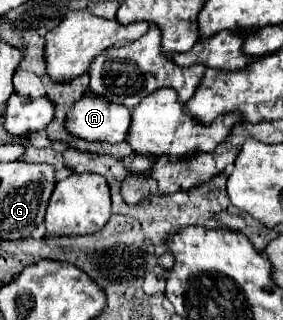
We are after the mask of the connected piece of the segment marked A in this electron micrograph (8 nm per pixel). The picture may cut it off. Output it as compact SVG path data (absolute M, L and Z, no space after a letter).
M84 96L66 118L66 130L84 140L126 140L132 116L128 108L116 106L100 96Z

